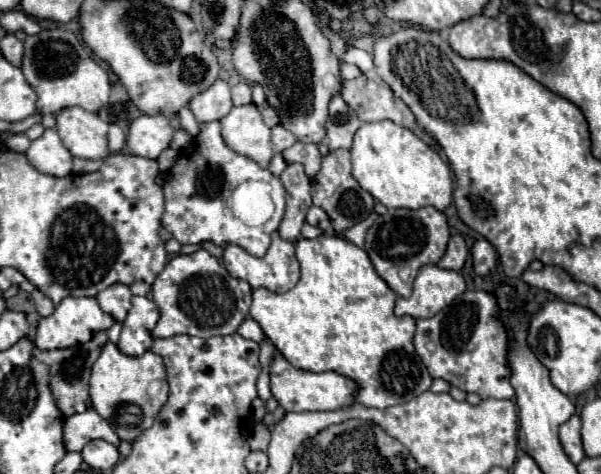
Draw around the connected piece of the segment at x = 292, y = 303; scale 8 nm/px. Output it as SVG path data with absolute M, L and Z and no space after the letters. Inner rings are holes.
M317 236L313 240L299 240L295 244L297 260L301 264L299 282L285 294L275 294L265 288L253 290L253 304L249 314L259 322L265 336L275 348L297 368L309 372L333 370L357 384L355 402L367 408L389 408L411 402L431 388L431 376L413 348L415 320L409 316L397 318L393 314L397 294L377 276L367 252L339 236Z

